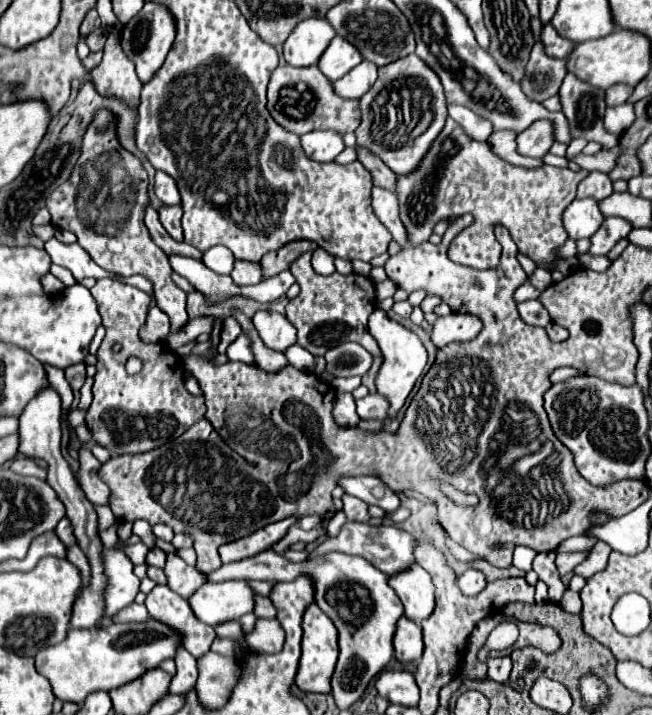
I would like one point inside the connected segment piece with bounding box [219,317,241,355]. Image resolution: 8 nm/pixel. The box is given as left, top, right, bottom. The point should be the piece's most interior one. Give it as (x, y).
(231, 329)

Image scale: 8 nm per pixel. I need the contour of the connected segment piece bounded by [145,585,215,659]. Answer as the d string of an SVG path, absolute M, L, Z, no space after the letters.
M155 585L145 599L145 607L153 619L175 627L183 635L183 647L195 659L209 651L209 645L215 639L215 631L207 623L195 619L189 603L175 595L167 585Z

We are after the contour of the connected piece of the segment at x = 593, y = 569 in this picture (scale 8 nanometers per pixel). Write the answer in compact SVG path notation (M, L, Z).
M595 543L593 549L589 551L587 559L581 561L581 563L575 567L575 573L583 575L583 577L587 579L587 577L595 575L597 571L603 571L603 569L607 567L607 557L609 557L609 553L611 553L611 549L609 549L607 543Z

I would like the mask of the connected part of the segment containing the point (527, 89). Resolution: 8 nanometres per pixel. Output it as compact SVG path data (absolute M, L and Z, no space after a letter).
M537 41L533 51L531 51L527 75L521 83L521 89L529 99L543 103L545 99L559 93L559 87L561 87L565 73L567 73L565 59L549 57L543 51L543 43Z

